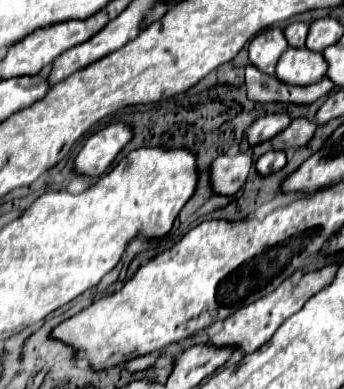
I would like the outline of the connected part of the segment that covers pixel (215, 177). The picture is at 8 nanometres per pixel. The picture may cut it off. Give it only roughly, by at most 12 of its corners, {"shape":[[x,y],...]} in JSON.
{"shape":[[247,152],[219,156],[209,166],[213,194],[233,196],[247,180]]}

